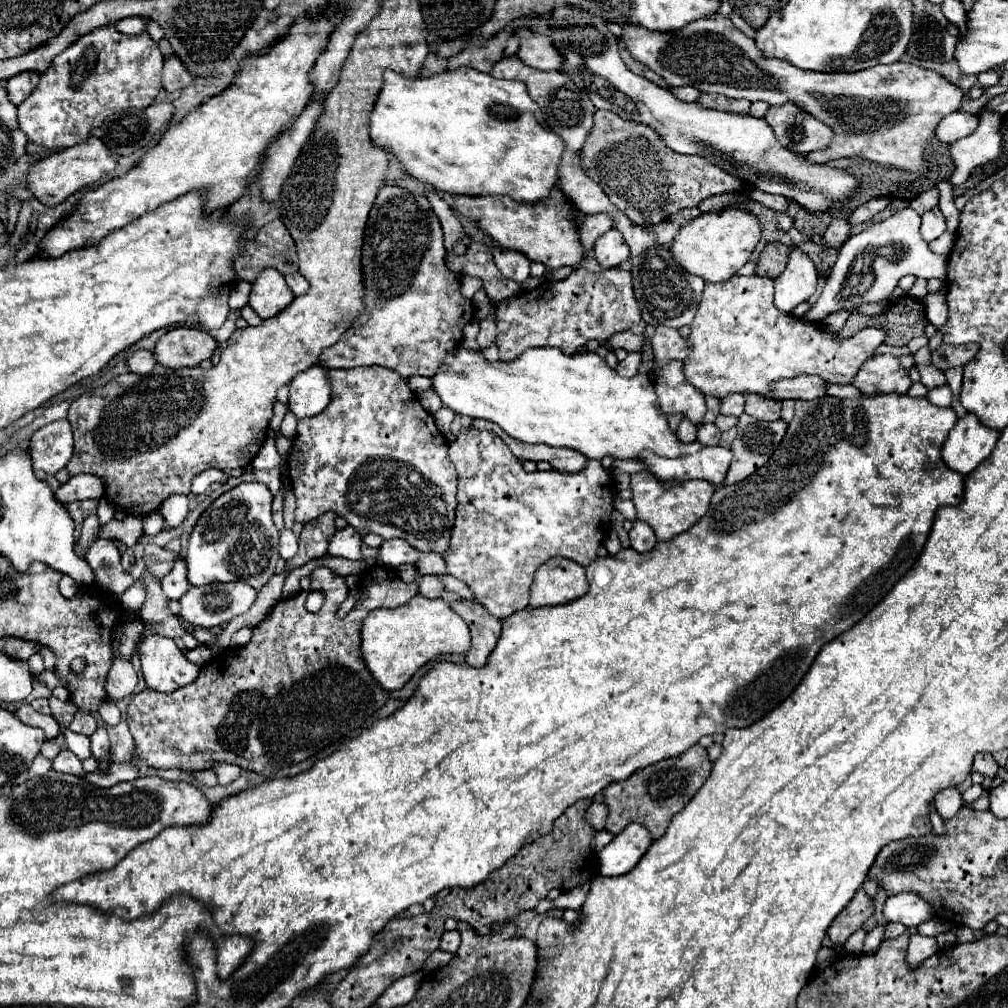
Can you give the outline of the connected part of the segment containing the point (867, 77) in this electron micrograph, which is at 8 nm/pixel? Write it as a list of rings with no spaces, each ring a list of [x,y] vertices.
[[[714,15],[708,19],[698,19],[686,25],[680,31],[672,33],[654,33],[642,29],[640,25],[624,25],[622,37],[626,49],[634,59],[648,65],[652,71],[662,75],[666,83],[672,87],[692,85],[704,93],[722,93],[726,97],[742,97],[748,101],[766,101],[768,105],[784,105],[794,103],[802,111],[814,115],[822,123],[830,125],[834,131],[832,143],[824,151],[808,153],[810,161],[828,163],[840,157],[862,157],[868,161],[892,165],[910,173],[924,171],[924,149],[926,143],[934,137],[938,123],[948,115],[962,107],[964,91],[944,79],[940,73],[932,69],[924,69],[914,63],[890,63],[890,65],[874,65],[870,69],[862,69],[860,73],[814,73],[806,69],[798,69],[788,65],[788,61],[772,61],[762,55],[762,51],[754,45],[754,39],[748,39],[728,17]]]

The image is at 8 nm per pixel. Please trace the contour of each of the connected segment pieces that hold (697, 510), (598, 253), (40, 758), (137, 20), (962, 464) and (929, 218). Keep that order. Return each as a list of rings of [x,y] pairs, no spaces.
[[[650,471],[634,473],[630,487],[634,493],[632,501],[636,505],[638,519],[642,519],[644,523],[648,523],[654,529],[658,541],[670,541],[670,539],[674,539],[674,535],[678,537],[686,529],[690,529],[694,523],[698,523],[706,515],[712,493],[716,491],[714,485],[710,485],[708,481],[658,483],[658,479],[654,479]]]
[[[610,229],[606,235],[598,237],[594,249],[592,249],[594,257],[598,259],[598,263],[604,269],[612,269],[612,267],[620,267],[626,259],[628,259],[628,245],[622,237],[622,233],[618,233],[616,229]]]
[[[36,755],[32,767],[30,767],[26,773],[22,773],[20,777],[16,777],[14,781],[10,781],[10,785],[22,785],[22,783],[26,783],[28,779],[34,779],[34,777],[42,777],[42,775],[46,775],[50,769],[52,769],[52,761],[46,759],[44,755]]]
[[[126,17],[114,23],[114,27],[124,35],[140,35],[146,29],[146,21],[142,17]]]
[[[968,413],[950,431],[942,447],[942,459],[948,469],[960,475],[968,475],[984,459],[990,457],[998,437],[1000,437],[998,431],[984,427],[978,419],[974,419]]]
[[[934,207],[922,215],[922,237],[924,241],[932,241],[940,237],[946,231],[946,219],[940,211],[940,207]]]

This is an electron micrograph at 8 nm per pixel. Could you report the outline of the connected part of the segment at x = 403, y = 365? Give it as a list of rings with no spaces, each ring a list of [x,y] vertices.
[[[384,185],[370,211],[362,247],[366,313],[340,343],[322,353],[318,365],[328,369],[382,365],[402,377],[434,377],[446,353],[460,345],[464,325],[474,319],[474,303],[462,297],[460,275],[446,267],[444,253],[442,227],[428,199]]]

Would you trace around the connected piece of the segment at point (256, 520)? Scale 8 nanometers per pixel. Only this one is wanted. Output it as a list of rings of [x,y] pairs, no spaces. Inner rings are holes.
[[[250,481],[240,483],[234,489],[222,493],[198,519],[186,553],[186,569],[190,585],[246,581],[260,591],[270,577],[278,561],[278,529],[272,515],[272,493],[264,483]]]

